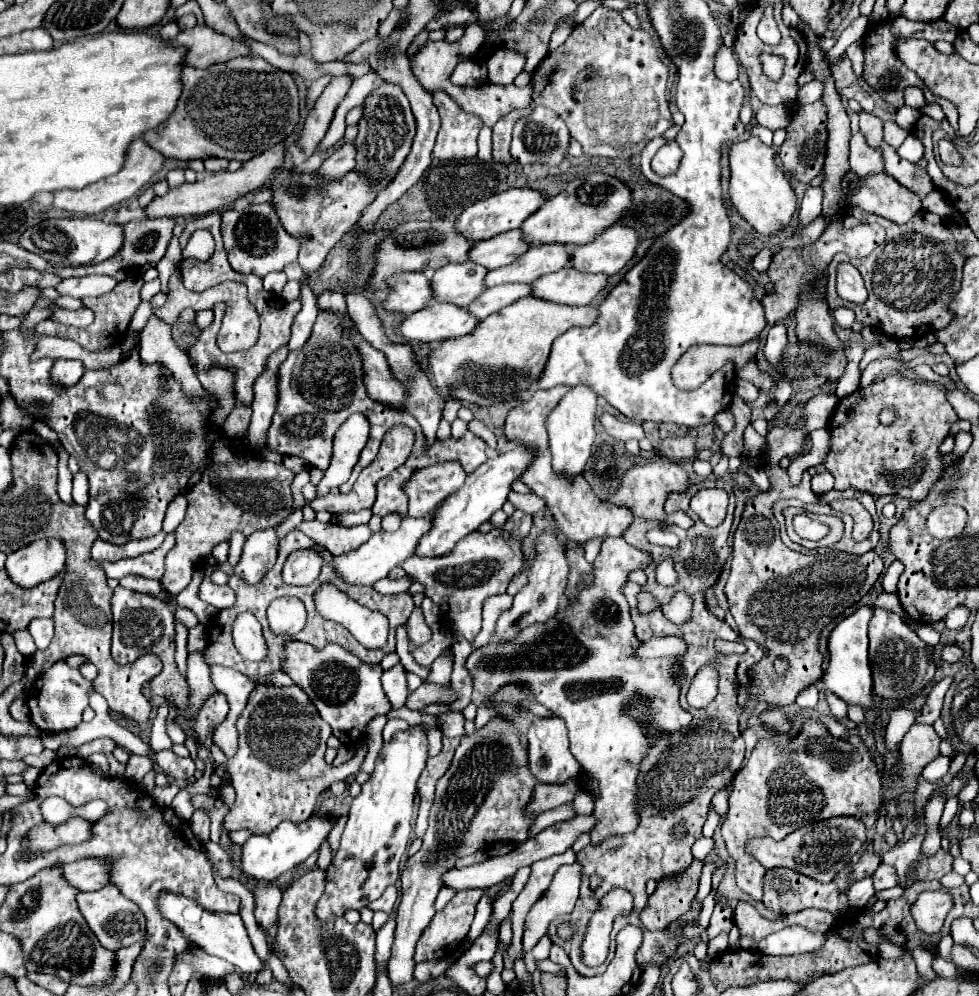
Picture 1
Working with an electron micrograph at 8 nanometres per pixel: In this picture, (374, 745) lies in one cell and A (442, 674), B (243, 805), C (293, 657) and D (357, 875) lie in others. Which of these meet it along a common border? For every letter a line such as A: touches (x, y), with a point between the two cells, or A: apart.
A: apart
B: touches (365, 755)
C: touches (368, 723)
D: touches (376, 759)

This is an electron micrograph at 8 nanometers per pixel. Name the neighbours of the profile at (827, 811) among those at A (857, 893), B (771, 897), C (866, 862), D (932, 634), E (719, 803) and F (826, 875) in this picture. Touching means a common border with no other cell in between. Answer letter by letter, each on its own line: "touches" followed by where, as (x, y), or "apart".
A: apart
B: touches (762, 884)
C: apart
D: apart
E: touches (727, 802)
F: touches (752, 855)

